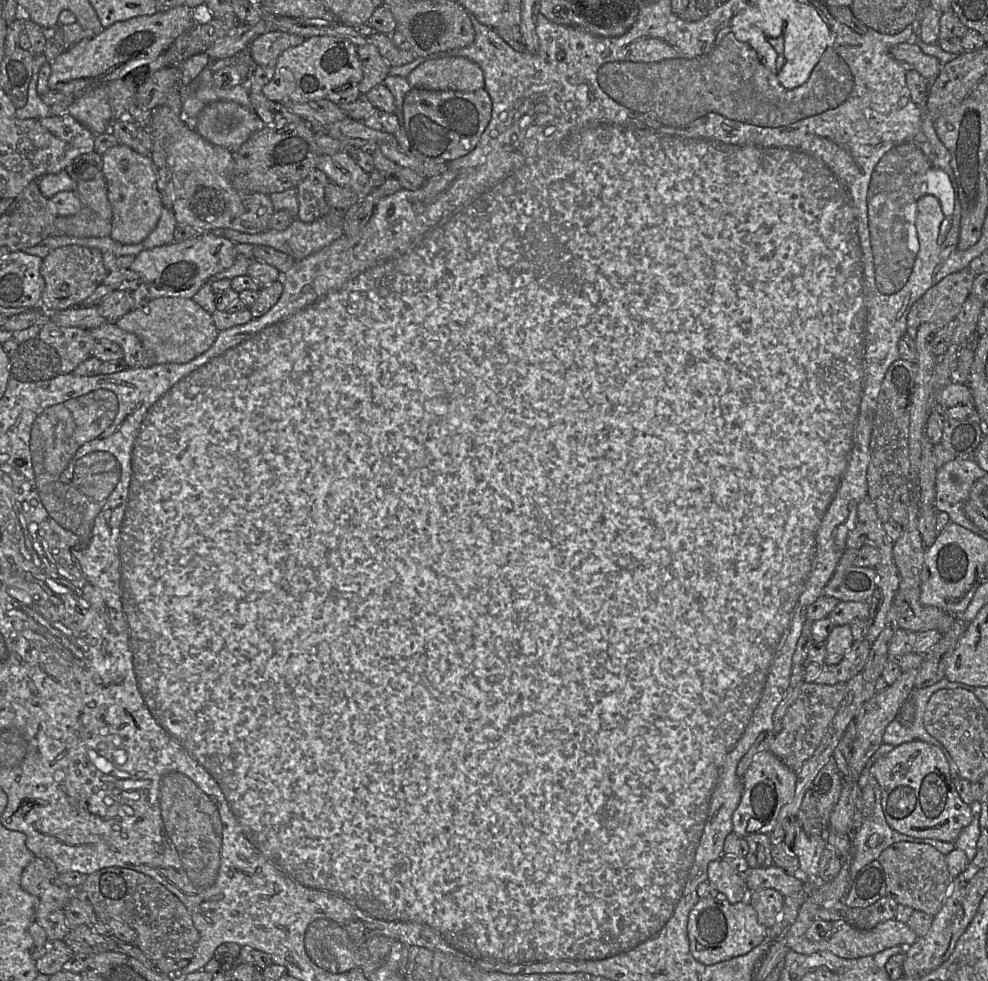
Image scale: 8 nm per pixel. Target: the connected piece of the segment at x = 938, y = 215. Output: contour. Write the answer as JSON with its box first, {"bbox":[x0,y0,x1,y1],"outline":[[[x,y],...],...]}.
{"bbox":[916,195,944,252],"outline":[[[924,195],[917,202],[916,229],[923,252],[935,248],[944,214],[940,201],[933,195]]]}

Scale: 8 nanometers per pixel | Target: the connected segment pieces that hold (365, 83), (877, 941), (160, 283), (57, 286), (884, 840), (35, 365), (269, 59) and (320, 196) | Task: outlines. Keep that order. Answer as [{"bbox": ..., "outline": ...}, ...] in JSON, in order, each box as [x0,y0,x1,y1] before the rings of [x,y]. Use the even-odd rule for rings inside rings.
[{"bbox":[357,44,390,94],"outline":[[[373,44],[358,46],[357,55],[363,70],[362,79],[357,86],[360,94],[366,94],[374,86],[384,81],[389,73],[390,65]]]},{"bbox":[787,918,919,959],"outline":[[[893,918],[876,925],[870,930],[860,930],[846,922],[835,923],[835,932],[828,940],[815,942],[805,937],[790,937],[787,939],[787,945],[793,951],[804,955],[829,951],[845,959],[854,959],[874,955],[894,946],[907,948],[916,942],[918,938],[919,937],[907,923]]]},{"bbox":[131,231,236,299],"outline":[[[208,231],[196,238],[144,250],[135,257],[131,268],[147,285],[150,299],[192,298],[211,276],[233,265],[236,259],[234,246],[231,240]]]},{"bbox":[40,245,103,312],"outline":[[[80,245],[52,249],[43,259],[40,273],[45,280],[45,289],[40,302],[42,310],[56,312],[78,306],[102,284],[103,253],[97,248]]]},{"bbox":[849,780,955,878],"outline":[[[877,780],[871,782],[875,792],[875,807],[870,817],[861,819],[852,836],[852,848],[849,854],[849,872],[853,878],[867,864],[878,860],[881,853],[894,843],[907,841],[926,843],[936,848],[943,855],[955,849],[954,843],[931,838],[917,838],[899,833],[892,829],[882,807],[882,792]]]},{"bbox":[10,337,61,382],"outline":[[[39,337],[18,345],[10,355],[10,373],[21,382],[45,381],[61,372],[61,359],[54,347]]]},{"bbox":[249,30,305,67],"outline":[[[272,30],[253,39],[249,44],[249,52],[256,65],[275,67],[283,51],[304,41],[305,38],[302,36]]]},{"bbox":[296,168,331,223],"outline":[[[316,168],[296,186],[300,221],[311,223],[329,212],[331,207],[325,199],[329,182],[328,176]]]}]

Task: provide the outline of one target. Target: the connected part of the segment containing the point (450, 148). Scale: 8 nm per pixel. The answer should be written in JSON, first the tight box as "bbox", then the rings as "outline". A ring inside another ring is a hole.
{"bbox":[403,88,492,162],"outline":[[[412,88],[403,102],[404,133],[408,152],[434,162],[449,162],[470,153],[492,117],[492,101],[481,88],[472,92]]]}

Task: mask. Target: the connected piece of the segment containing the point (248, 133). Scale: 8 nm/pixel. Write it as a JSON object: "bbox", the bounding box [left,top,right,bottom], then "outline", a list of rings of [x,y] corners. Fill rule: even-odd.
{"bbox":[194,100,265,152],"outline":[[[221,100],[204,107],[194,129],[208,142],[235,152],[265,126],[252,108]]]}

